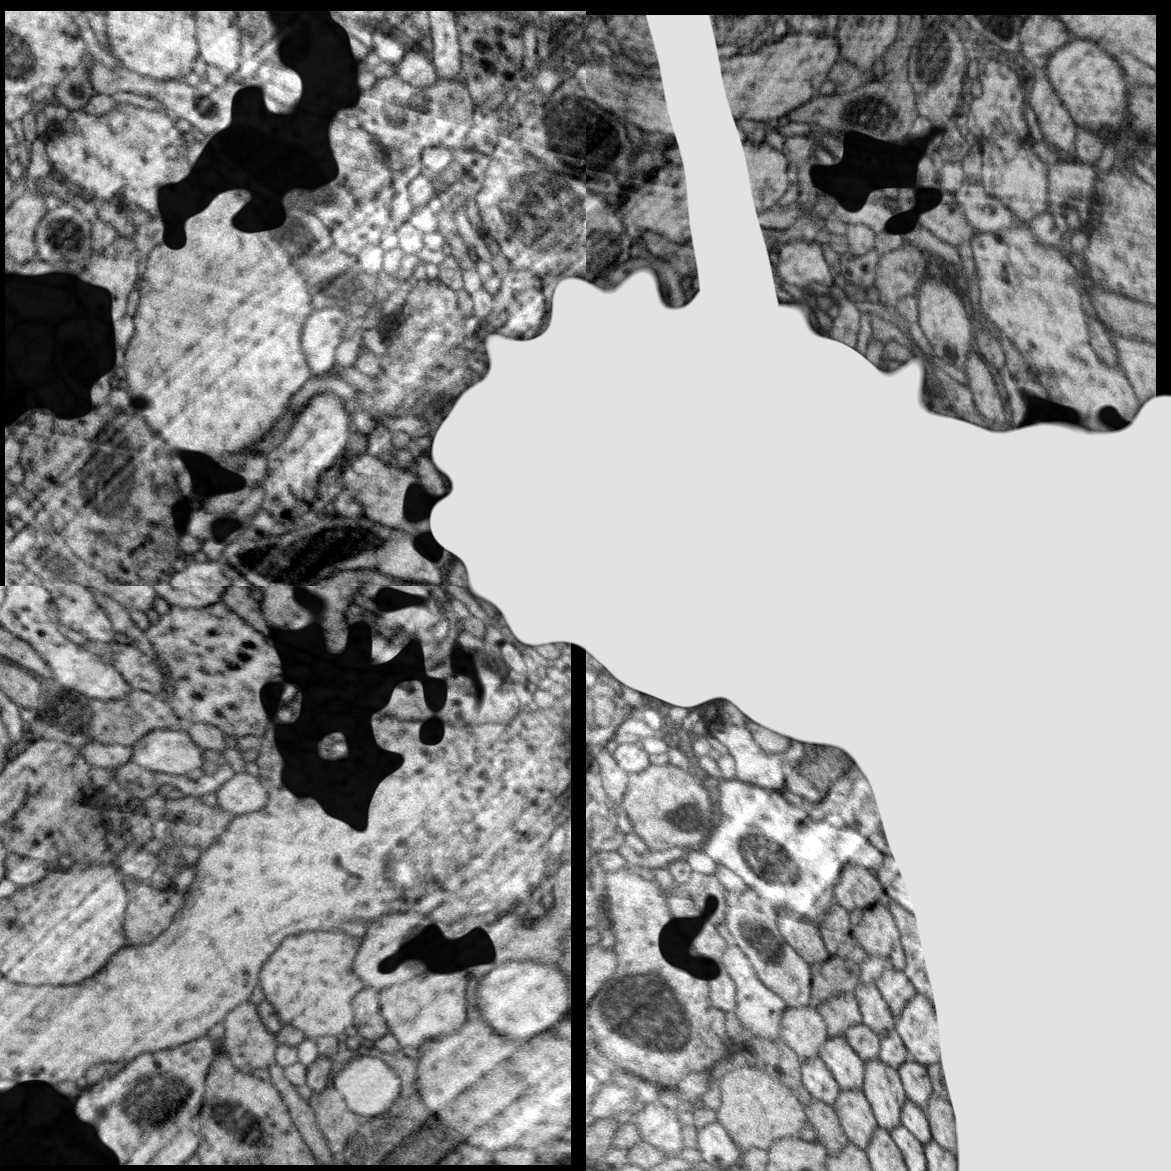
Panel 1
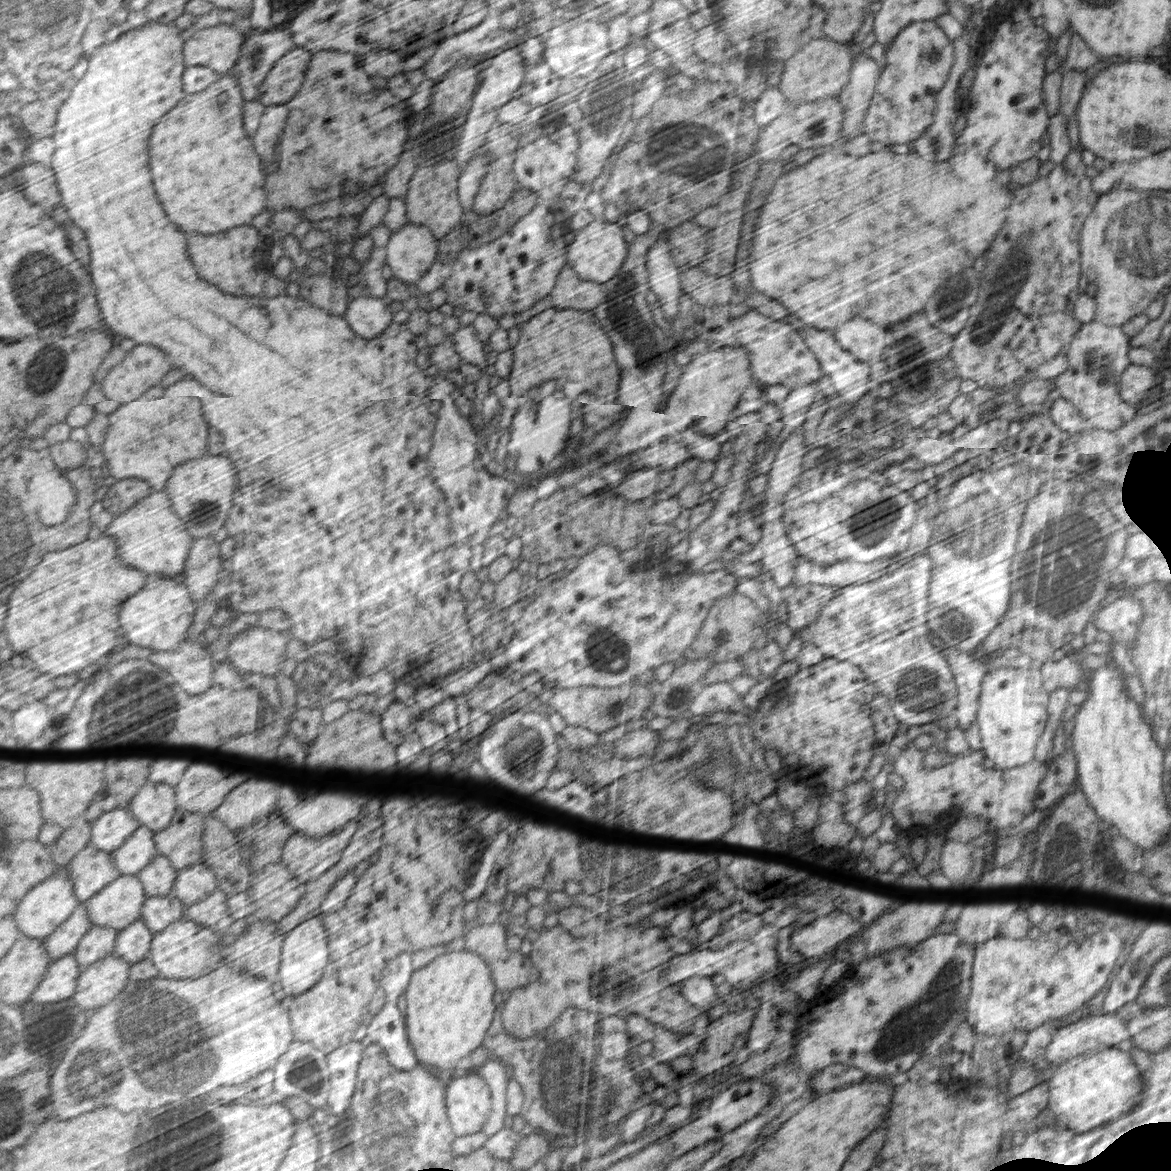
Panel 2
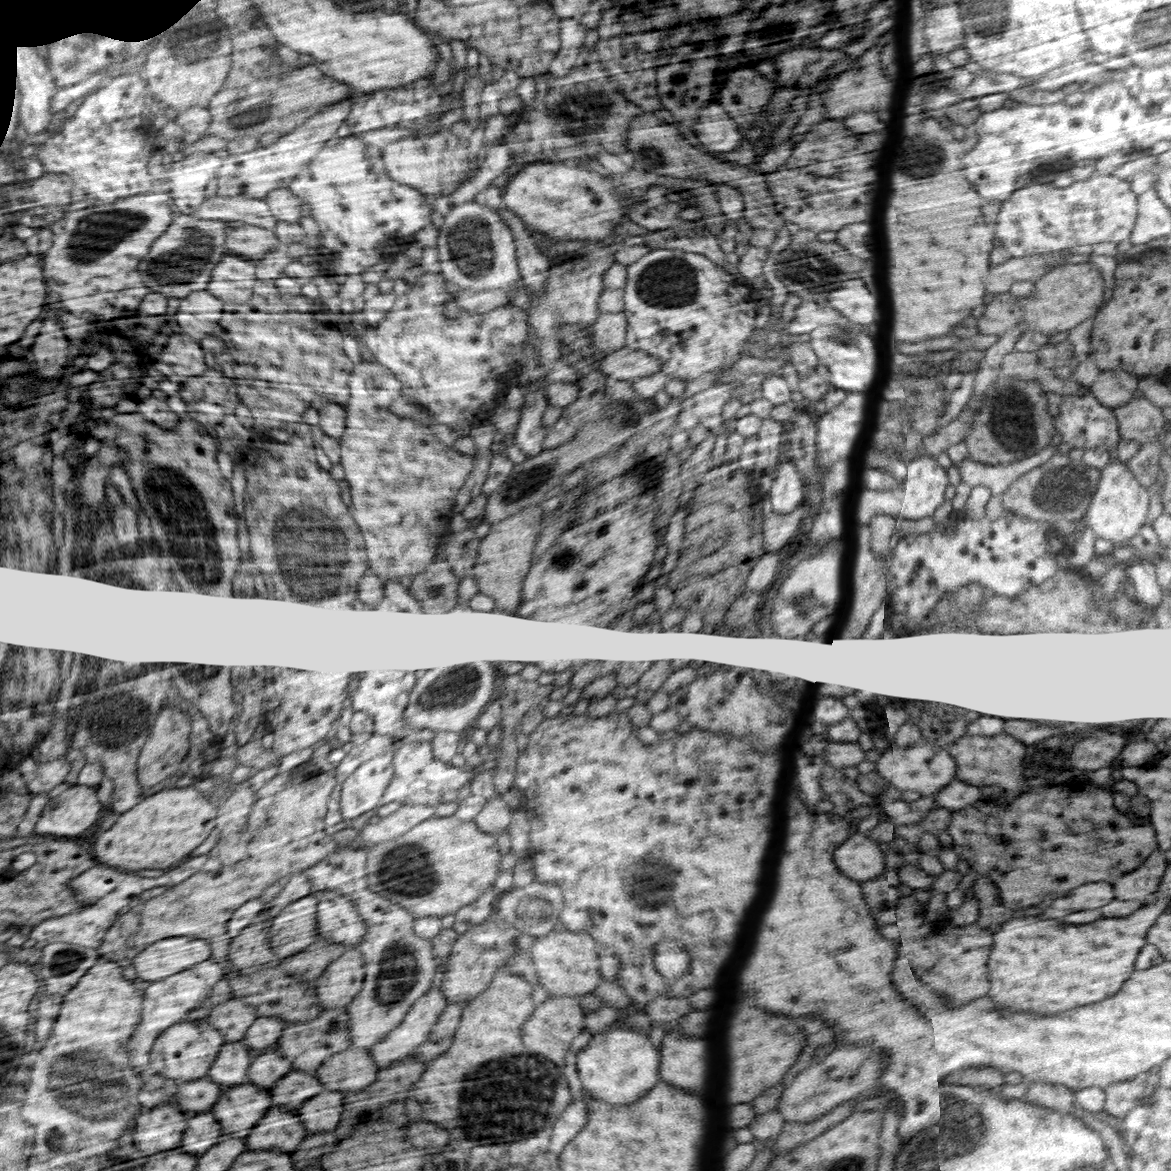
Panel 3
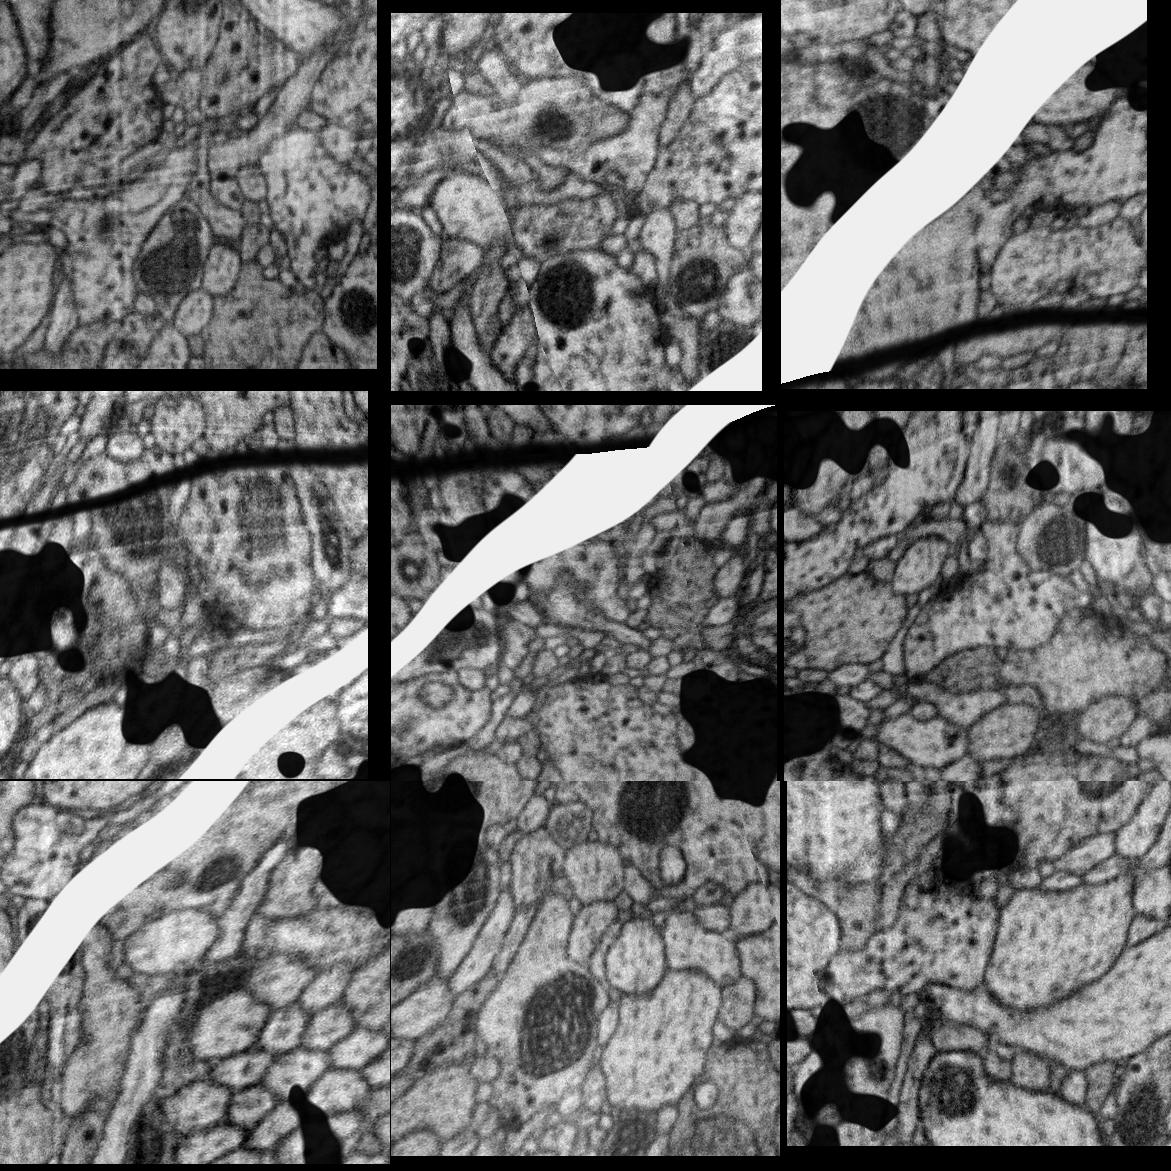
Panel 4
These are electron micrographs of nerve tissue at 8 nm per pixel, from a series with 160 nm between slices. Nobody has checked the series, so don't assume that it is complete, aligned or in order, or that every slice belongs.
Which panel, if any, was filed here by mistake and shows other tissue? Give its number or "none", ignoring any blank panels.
none

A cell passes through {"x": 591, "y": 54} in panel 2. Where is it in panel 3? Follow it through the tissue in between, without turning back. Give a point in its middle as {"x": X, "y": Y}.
{"x": 1120, "y": 506}

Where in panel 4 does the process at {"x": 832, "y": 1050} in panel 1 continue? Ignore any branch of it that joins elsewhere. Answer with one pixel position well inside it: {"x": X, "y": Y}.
{"x": 365, "y": 1046}

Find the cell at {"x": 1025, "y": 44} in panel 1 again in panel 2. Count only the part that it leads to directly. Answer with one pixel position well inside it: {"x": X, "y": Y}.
{"x": 1153, "y": 1030}

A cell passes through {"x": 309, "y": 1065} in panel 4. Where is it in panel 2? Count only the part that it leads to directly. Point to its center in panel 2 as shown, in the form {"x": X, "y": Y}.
{"x": 118, "y": 903}

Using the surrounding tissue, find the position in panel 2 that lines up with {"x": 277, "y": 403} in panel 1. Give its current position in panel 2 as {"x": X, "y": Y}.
{"x": 786, "y": 300}

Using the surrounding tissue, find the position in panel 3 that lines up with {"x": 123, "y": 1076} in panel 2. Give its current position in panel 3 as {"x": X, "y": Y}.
{"x": 54, "y": 1125}

